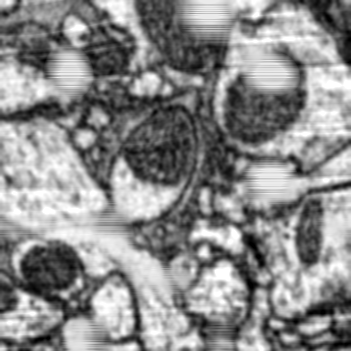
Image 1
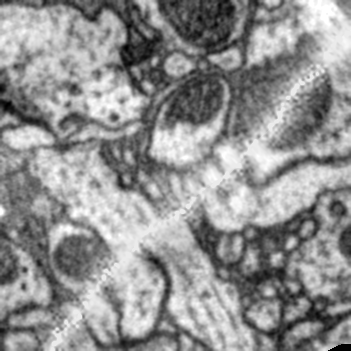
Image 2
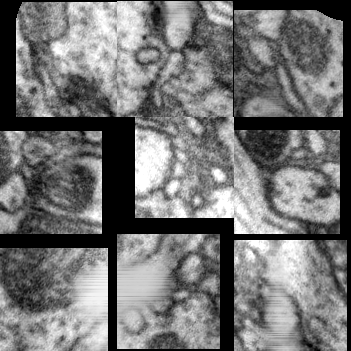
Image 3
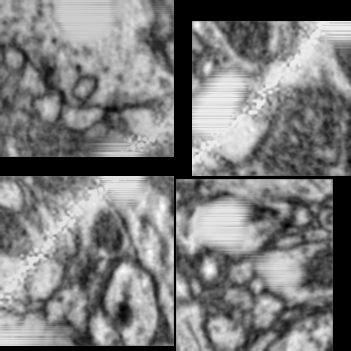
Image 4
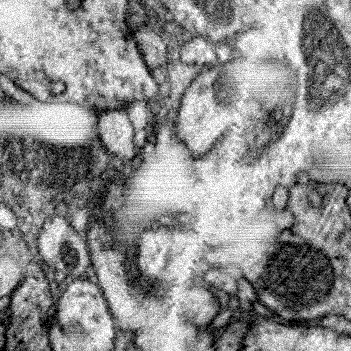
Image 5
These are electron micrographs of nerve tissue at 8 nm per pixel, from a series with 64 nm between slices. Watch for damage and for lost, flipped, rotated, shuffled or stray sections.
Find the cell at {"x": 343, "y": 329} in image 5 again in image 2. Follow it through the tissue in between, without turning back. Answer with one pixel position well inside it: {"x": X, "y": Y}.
{"x": 342, "y": 308}

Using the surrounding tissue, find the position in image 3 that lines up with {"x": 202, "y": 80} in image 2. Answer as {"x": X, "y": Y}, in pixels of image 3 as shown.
{"x": 50, "y": 177}

